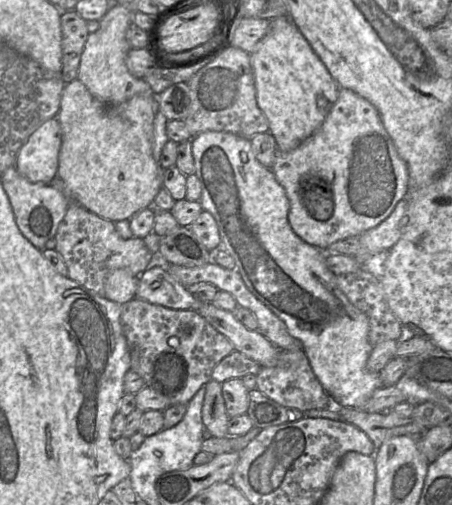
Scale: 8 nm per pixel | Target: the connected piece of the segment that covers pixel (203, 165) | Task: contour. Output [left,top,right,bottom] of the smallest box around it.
[191,131,382,409]

